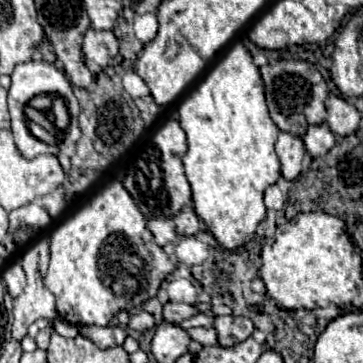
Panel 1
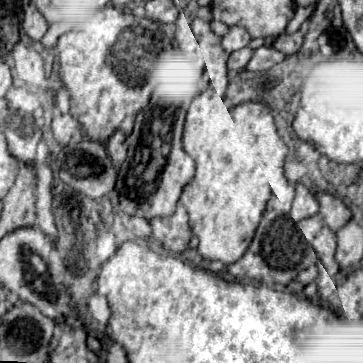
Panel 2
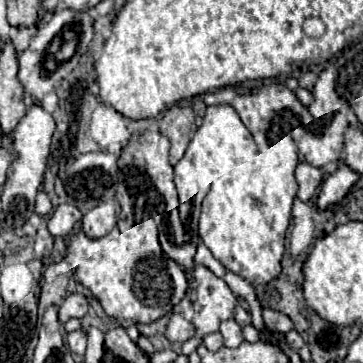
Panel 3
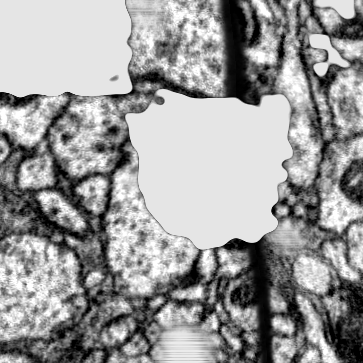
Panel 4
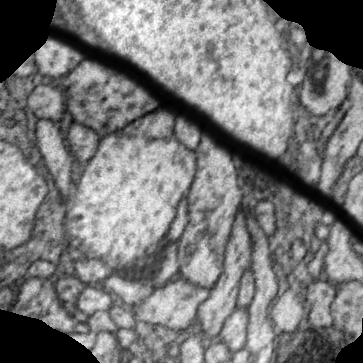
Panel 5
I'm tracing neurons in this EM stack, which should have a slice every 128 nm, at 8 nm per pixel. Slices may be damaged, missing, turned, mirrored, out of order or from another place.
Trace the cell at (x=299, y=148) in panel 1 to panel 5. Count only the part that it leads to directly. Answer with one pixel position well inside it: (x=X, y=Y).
(x=81, y=142)

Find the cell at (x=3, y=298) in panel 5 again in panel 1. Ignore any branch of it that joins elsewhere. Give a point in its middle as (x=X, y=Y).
(x=232, y=330)

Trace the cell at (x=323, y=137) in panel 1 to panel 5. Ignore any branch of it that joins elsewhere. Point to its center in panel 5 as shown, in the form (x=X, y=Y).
(x=58, y=159)

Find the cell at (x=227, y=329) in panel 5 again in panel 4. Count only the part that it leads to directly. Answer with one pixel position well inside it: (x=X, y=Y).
(x=283, y=325)

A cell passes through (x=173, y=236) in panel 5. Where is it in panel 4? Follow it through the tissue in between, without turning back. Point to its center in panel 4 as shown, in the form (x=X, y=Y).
(x=206, y=265)

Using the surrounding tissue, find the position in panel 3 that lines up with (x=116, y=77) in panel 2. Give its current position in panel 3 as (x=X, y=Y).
(x=135, y=257)

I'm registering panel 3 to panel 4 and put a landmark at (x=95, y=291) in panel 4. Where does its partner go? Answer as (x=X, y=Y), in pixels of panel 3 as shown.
(x=302, y=283)

